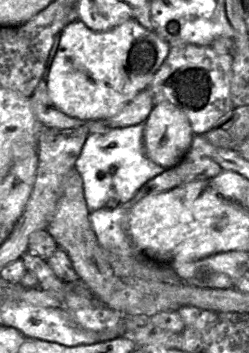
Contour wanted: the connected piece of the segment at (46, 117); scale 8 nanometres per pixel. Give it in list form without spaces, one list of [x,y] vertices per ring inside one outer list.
[[[42,79],[37,86],[30,97],[30,104],[35,117],[44,127],[65,129],[81,126],[87,122],[70,117],[53,106],[48,95],[46,79]]]

